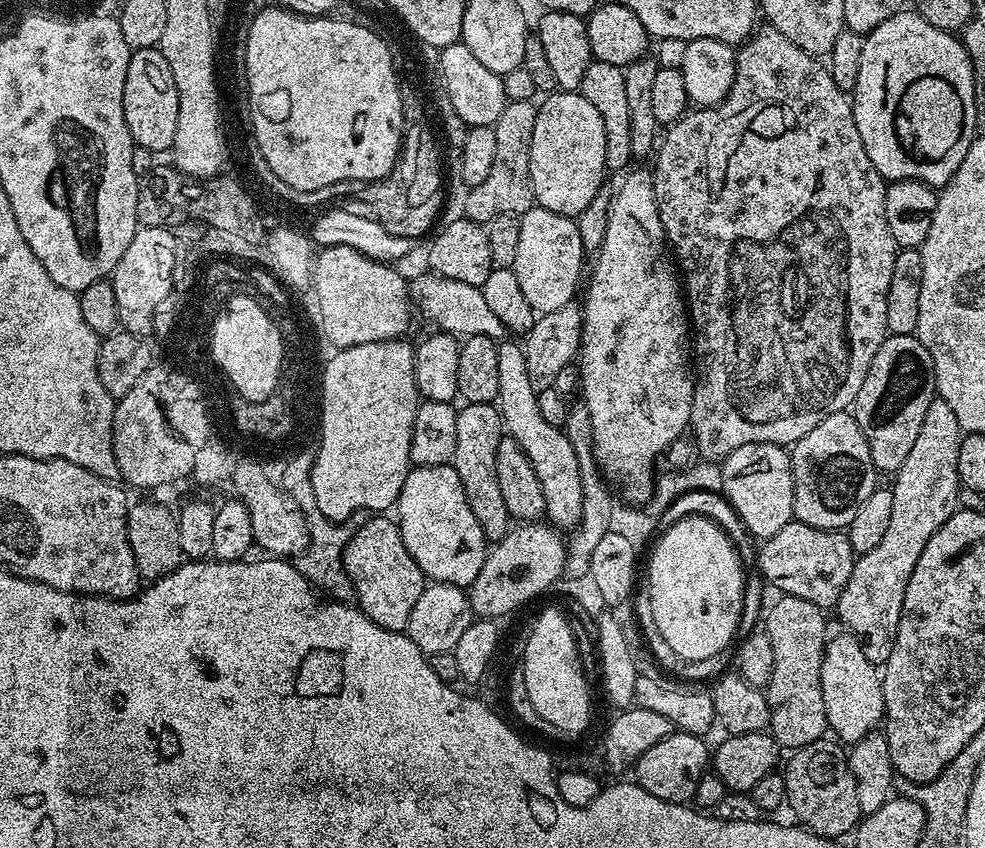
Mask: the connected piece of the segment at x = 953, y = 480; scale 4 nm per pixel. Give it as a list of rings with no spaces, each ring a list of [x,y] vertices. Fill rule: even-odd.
[[[939,398],[930,402],[922,430],[906,457],[906,462],[894,474],[890,487],[894,494],[894,510],[890,514],[890,530],[874,550],[863,553],[857,559],[854,570],[850,570],[850,582],[836,599],[834,613],[843,627],[856,637],[862,646],[862,654],[870,662],[883,666],[890,658],[898,622],[902,614],[902,598],[906,598],[906,582],[926,550],[926,542],[934,538],[934,530],[958,511],[956,495],[961,495],[958,478],[958,446],[962,429],[954,410]]]

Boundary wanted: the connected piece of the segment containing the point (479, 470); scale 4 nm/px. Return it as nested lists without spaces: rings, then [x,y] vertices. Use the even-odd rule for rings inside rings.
[[[465,403],[463,407],[456,413],[458,446],[454,446],[451,465],[458,470],[458,478],[462,478],[466,502],[470,502],[470,510],[474,510],[478,526],[482,526],[482,534],[488,541],[495,542],[507,536],[510,531],[510,517],[506,510],[506,502],[502,502],[502,490],[498,490],[494,462],[494,454],[498,454],[498,442],[502,435],[500,409],[495,403]]]

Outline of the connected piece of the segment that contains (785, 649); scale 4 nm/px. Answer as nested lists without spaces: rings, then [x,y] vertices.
[[[781,595],[776,599],[764,625],[774,651],[774,674],[765,691],[771,714],[768,728],[781,749],[795,750],[819,741],[828,730],[821,688],[821,662],[828,630],[825,613],[816,604],[797,596]]]

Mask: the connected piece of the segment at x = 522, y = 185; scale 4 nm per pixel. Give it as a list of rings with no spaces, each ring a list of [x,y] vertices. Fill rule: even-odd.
[[[509,100],[508,105],[502,110],[502,114],[495,124],[498,143],[495,144],[494,166],[486,177],[486,182],[474,186],[467,193],[464,200],[463,215],[475,224],[487,225],[488,221],[499,216],[523,216],[534,207],[536,195],[530,182],[530,142],[534,139],[534,118],[537,105],[532,100]]]

